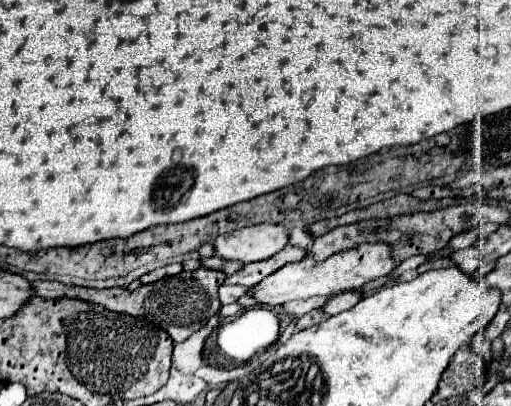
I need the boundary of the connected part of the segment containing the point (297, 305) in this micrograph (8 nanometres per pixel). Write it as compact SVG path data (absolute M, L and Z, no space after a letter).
M315 296L315 298L307 298L307 300L293 300L293 302L287 302L283 308L285 312L289 314L295 314L295 316L303 316L307 314L309 310L313 308L321 308L323 304L327 304L327 300L331 300L335 296Z

